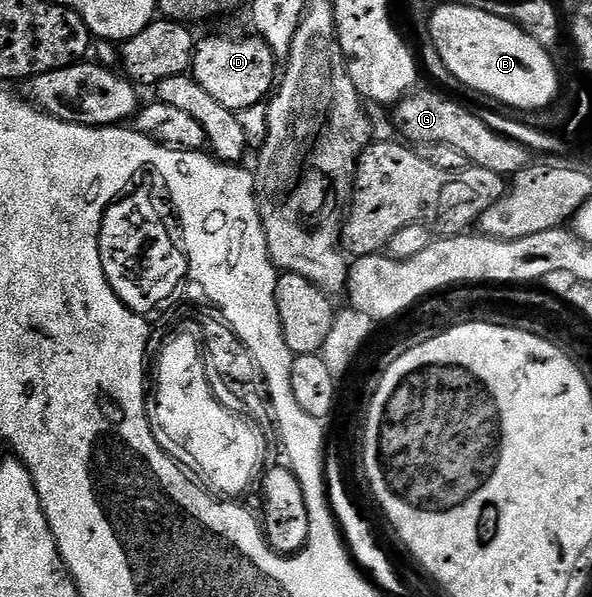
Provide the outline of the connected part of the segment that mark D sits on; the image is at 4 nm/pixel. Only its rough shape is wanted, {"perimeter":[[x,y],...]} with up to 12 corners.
{"perimeter":[[256,34],[196,41],[191,74],[236,113],[274,91],[278,61]]}

